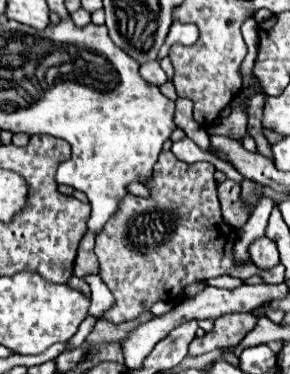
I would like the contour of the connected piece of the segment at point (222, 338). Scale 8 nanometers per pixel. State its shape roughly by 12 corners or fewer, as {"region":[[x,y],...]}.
{"region":[[251,312],[219,316],[205,336],[191,342],[189,356],[233,348],[253,330]]}

